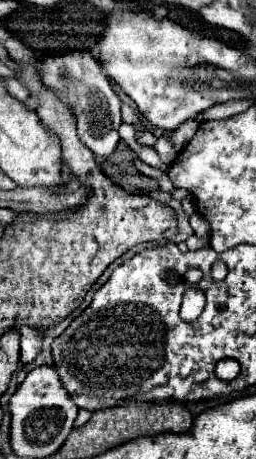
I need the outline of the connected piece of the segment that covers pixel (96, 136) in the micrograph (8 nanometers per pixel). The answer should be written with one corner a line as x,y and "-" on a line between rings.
71,52
61,54
55,58
41,58
43,62
43,84
49,88
61,90
69,104
73,106
73,112
77,116
77,132
81,142
97,156
111,156
117,150
119,142
119,124
121,124
121,100
113,92
109,80
103,76
101,66
95,62
95,58
89,52

